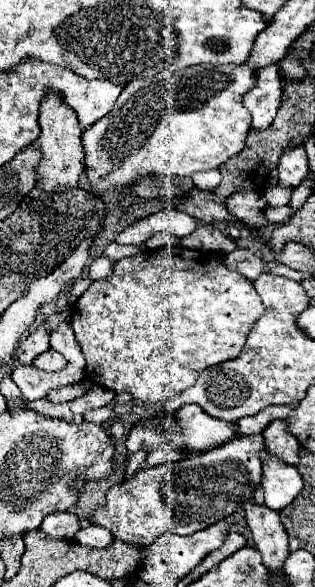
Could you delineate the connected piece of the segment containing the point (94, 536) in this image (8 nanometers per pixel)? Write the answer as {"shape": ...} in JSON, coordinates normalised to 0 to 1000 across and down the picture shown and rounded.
{"shape":[[[283,894],[276,901],[251,901],[251,905],[244,905],[238,922],[260,928],[283,928],[302,934],[333,934],[359,923],[359,911],[352,911],[333,898]]]}

